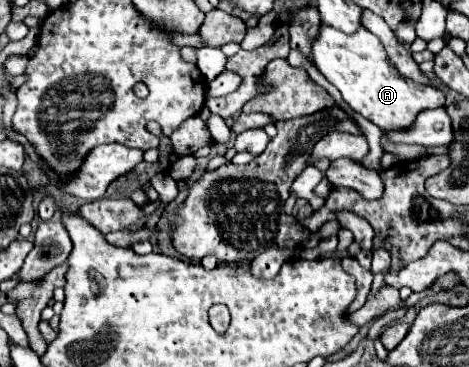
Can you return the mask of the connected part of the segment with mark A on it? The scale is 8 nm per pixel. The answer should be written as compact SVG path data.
M321 23L311 43L311 55L319 73L339 89L343 101L355 113L363 115L383 131L407 129L409 125L413 125L413 119L419 111L443 107L445 103L445 95L439 89L403 77L387 61L381 41L365 27L359 27L355 33L347 35Z

